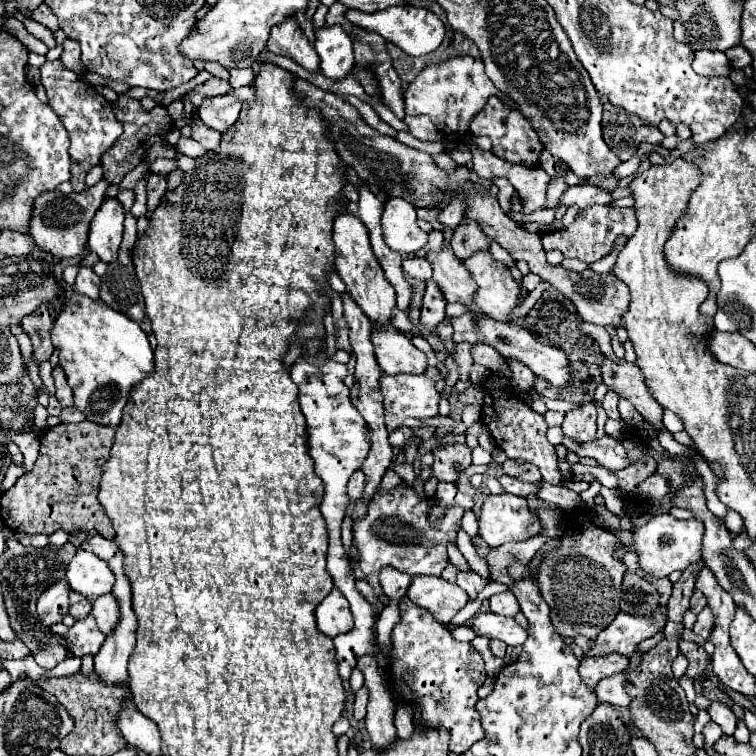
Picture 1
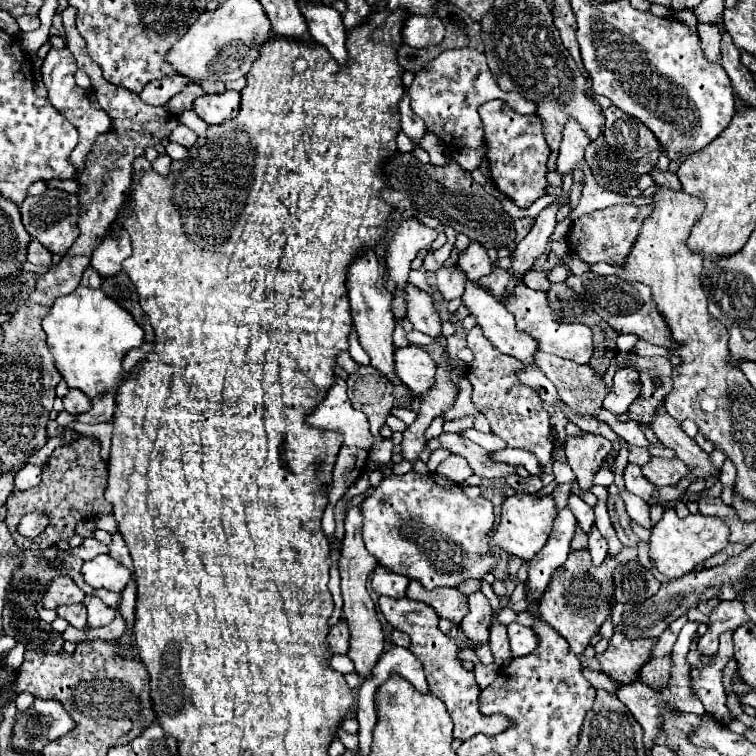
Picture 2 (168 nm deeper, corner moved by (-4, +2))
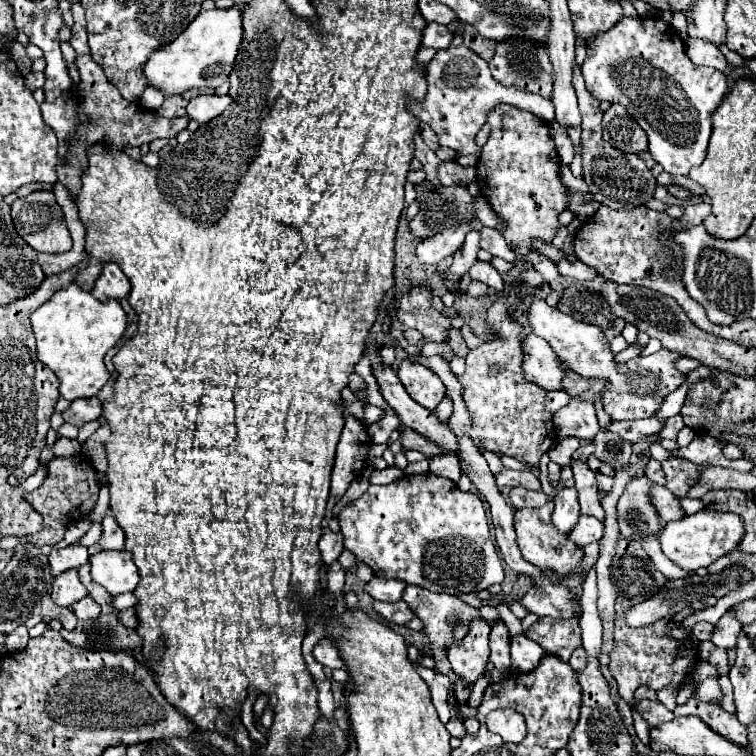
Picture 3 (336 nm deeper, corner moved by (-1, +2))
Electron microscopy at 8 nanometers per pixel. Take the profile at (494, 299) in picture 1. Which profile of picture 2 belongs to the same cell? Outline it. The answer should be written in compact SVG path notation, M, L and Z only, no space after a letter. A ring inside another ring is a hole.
M520 283L520 287L516 287L516 291L504 299L508 311L512 311L512 315L516 317L516 327L520 331L528 331L532 337L538 339L540 343L540 351L564 357L564 359L572 359L580 365L590 363L592 359L592 331L588 325L570 325L570 323L558 323L552 319L550 307L548 307L548 297L544 291L534 291L528 289L524 283Z

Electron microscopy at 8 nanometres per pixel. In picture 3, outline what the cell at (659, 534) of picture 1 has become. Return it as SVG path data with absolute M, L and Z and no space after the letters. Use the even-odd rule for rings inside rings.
M701 509L695 515L683 517L679 521L671 521L659 533L663 553L685 571L697 571L699 567L709 567L715 559L735 549L741 537L743 537L743 523L739 515L717 513L713 509Z

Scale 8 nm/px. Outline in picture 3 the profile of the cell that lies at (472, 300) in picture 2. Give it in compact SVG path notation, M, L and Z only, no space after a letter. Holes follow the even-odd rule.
M533 333L525 335L521 343L525 379L537 383L543 389L561 389L563 367L557 361L557 355L551 351L549 343Z

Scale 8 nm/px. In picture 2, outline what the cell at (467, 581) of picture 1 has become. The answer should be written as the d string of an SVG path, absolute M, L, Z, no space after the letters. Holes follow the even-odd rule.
M476 591L468 597L470 603L470 613L466 615L466 619L460 623L460 629L464 631L466 637L466 647L476 649L482 643L488 643L488 631L490 631L490 623L492 623L492 609L488 599Z

